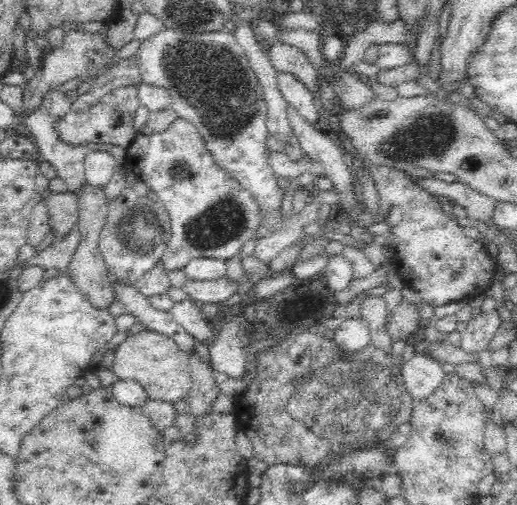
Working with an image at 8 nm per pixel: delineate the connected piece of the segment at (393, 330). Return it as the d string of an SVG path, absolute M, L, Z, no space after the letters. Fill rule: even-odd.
M405 300L400 302L393 310L391 316L386 318L386 330L392 341L409 339L418 328L424 327L421 316L422 312L418 304L409 303Z

